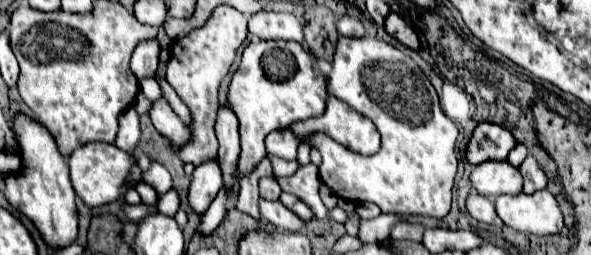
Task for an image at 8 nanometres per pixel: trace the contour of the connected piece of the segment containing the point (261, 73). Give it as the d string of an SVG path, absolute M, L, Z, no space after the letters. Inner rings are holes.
M254 40L250 42L244 52L238 70L232 76L230 90L228 90L228 104L234 108L238 120L240 120L240 142L242 142L242 154L236 164L236 176L232 188L224 186L210 208L206 210L200 232L212 232L224 218L230 204L236 202L240 180L248 176L266 156L264 154L264 138L268 132L276 128L286 128L294 122L308 120L322 116L326 110L326 78L322 74L314 72L312 64L312 52L306 50L298 42L286 42L286 40Z

